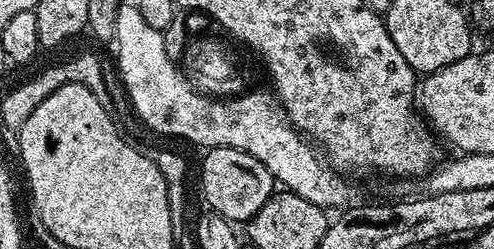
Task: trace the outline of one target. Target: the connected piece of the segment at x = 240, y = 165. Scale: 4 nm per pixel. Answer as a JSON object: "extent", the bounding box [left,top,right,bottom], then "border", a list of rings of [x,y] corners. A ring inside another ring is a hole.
{"extent":[201,146,275,224],"border":[[[214,146],[206,149],[204,154],[205,159],[201,162],[201,194],[205,197],[206,204],[209,205],[206,207],[212,213],[220,214],[231,223],[248,224],[255,216],[255,212],[259,212],[259,208],[263,208],[263,204],[267,204],[267,200],[275,193],[275,180],[271,176],[271,172],[267,172],[267,168],[263,168],[263,164],[259,164],[259,160],[255,160],[255,156],[251,156],[247,152],[239,152],[239,148]]]}

